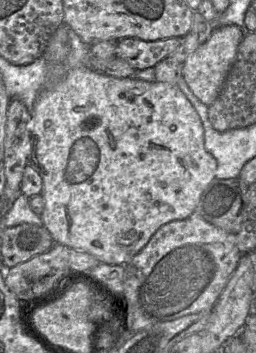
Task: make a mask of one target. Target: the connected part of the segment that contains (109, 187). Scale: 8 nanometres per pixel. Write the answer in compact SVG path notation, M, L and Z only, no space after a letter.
M63 22L56 29L42 53L42 57L50 67L50 79L38 95L31 113L29 164L38 171L43 182L41 195L45 206L40 217L56 244L87 252L96 257L99 263L125 265L144 248L161 226L174 220L186 219L195 211L202 193L216 178L217 161L205 148L204 128L199 114L177 85L157 81L147 82L132 77L116 78L86 66L63 69L70 52L69 29Z

